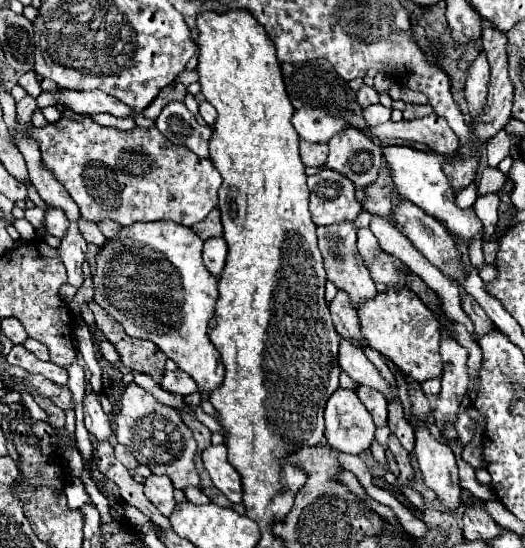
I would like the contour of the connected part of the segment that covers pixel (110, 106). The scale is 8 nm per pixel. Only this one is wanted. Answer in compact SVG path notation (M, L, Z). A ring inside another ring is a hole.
M58 90L58 92L42 92L38 98L38 108L48 106L66 106L78 114L98 114L108 112L112 116L132 116L132 108L126 108L126 104L114 100L112 96L106 96L100 90Z

